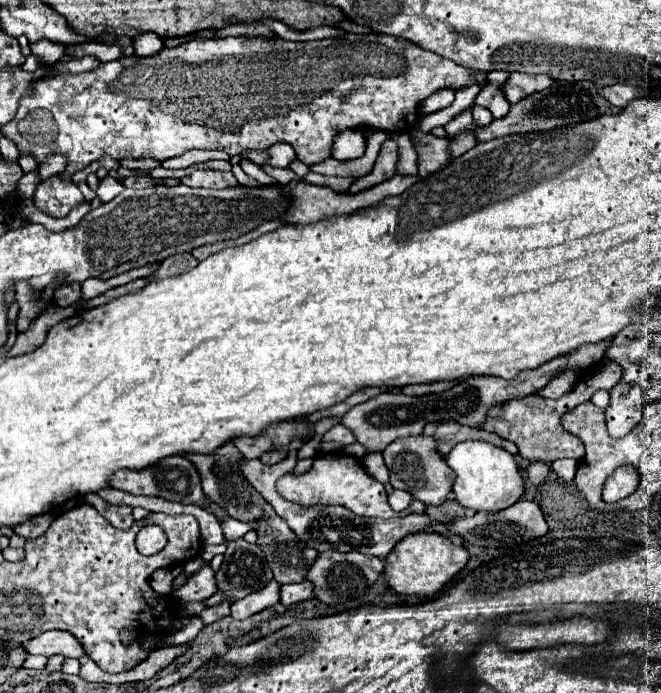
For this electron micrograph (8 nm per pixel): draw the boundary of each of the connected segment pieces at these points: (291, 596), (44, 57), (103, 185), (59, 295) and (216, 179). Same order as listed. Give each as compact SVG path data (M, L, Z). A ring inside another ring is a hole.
M302 581L302 583L292 583L292 585L280 585L280 603L282 605L292 605L292 603L300 603L306 599L312 599L312 583L310 581Z
M36 41L30 45L30 49L32 49L32 55L36 55L46 65L58 63L66 53L64 45L52 45L52 41Z
M106 177L106 179L100 181L100 185L98 185L98 189L96 189L96 195L100 197L102 203L108 203L108 201L114 199L122 189L124 189L124 185L118 183L114 177Z
M64 285L64 287L58 287L54 291L54 299L56 299L56 305L60 305L60 307L72 305L74 301L80 299L80 285Z
M196 169L188 177L182 177L180 183L190 187L206 187L206 189L224 189L238 185L236 177L230 171L214 171L214 169Z

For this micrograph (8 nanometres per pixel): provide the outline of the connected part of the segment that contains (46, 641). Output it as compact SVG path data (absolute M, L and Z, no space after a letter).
M46 631L34 639L30 639L26 645L26 651L28 653L36 653L36 655L46 655L46 657L52 657L52 655L66 655L66 657L84 657L86 651L82 649L80 641L68 633L68 631Z

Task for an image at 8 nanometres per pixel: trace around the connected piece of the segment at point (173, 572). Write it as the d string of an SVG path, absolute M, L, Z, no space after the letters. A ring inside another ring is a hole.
M172 567L172 569L158 569L150 579L150 586L160 595L169 595L173 592L170 589L172 579L176 579L180 575L180 567Z

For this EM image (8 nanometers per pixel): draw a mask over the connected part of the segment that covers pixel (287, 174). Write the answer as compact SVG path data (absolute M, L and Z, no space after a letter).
M262 165L262 169L276 181L280 181L280 185L288 185L290 181L298 179L298 175L292 171L292 169L278 169L278 167L270 167L270 165Z

